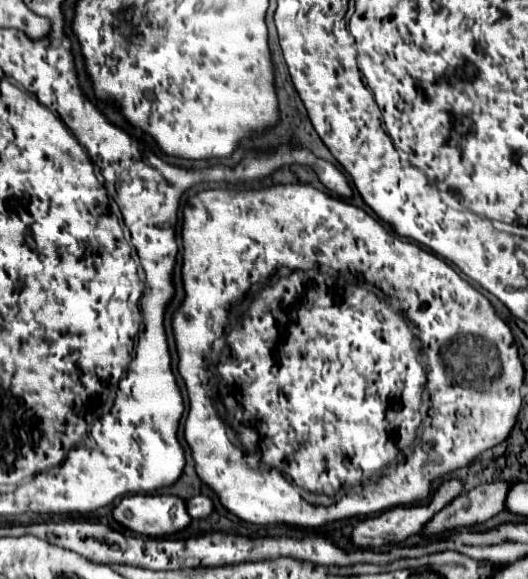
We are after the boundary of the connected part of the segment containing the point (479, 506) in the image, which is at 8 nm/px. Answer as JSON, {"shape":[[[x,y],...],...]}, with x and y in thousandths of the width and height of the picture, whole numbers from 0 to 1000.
{"shape":[[[966,831],[913,834],[902,845],[875,851],[860,869],[845,872],[822,896],[807,907],[807,924],[837,924],[841,917],[917,903],[920,896],[947,886],[958,872],[958,855],[966,848]]]}

